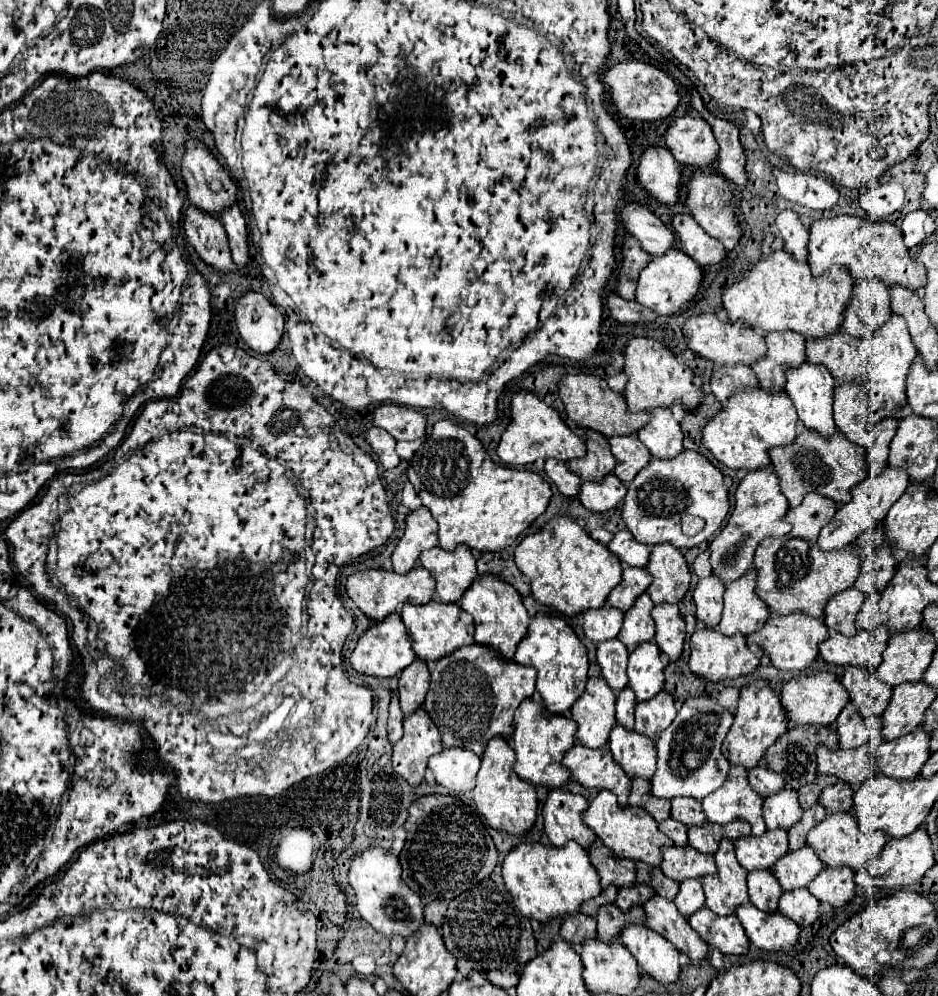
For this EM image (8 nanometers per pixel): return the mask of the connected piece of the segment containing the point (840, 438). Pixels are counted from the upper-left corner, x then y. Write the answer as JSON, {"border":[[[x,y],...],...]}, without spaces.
{"border":[[[803,429],[793,443],[769,449],[773,469],[781,481],[781,493],[789,499],[789,505],[799,505],[807,493],[819,493],[835,503],[847,503],[851,499],[851,487],[867,477],[865,449],[851,443],[841,431],[823,437],[815,429]]]}

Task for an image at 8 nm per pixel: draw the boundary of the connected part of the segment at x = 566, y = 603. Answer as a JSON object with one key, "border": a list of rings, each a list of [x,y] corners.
{"border":[[[553,517],[539,531],[521,539],[515,549],[515,563],[529,579],[533,597],[563,615],[577,615],[603,607],[611,589],[621,583],[621,561],[609,547],[595,541],[575,519]]]}

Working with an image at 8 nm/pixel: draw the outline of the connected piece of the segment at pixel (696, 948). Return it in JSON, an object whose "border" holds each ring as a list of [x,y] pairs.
{"border":[[[653,895],[649,901],[643,903],[643,909],[647,915],[645,923],[657,933],[665,935],[679,951],[687,953],[693,963],[705,959],[709,945],[701,941],[701,937],[689,927],[689,921],[681,917],[673,901],[661,895]]]}

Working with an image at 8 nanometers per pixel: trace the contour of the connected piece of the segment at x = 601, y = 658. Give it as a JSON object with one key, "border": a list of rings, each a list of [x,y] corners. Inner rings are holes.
{"border":[[[617,637],[597,643],[597,663],[601,665],[601,675],[615,691],[621,691],[627,685],[627,675],[625,675],[627,655],[629,649]]]}

